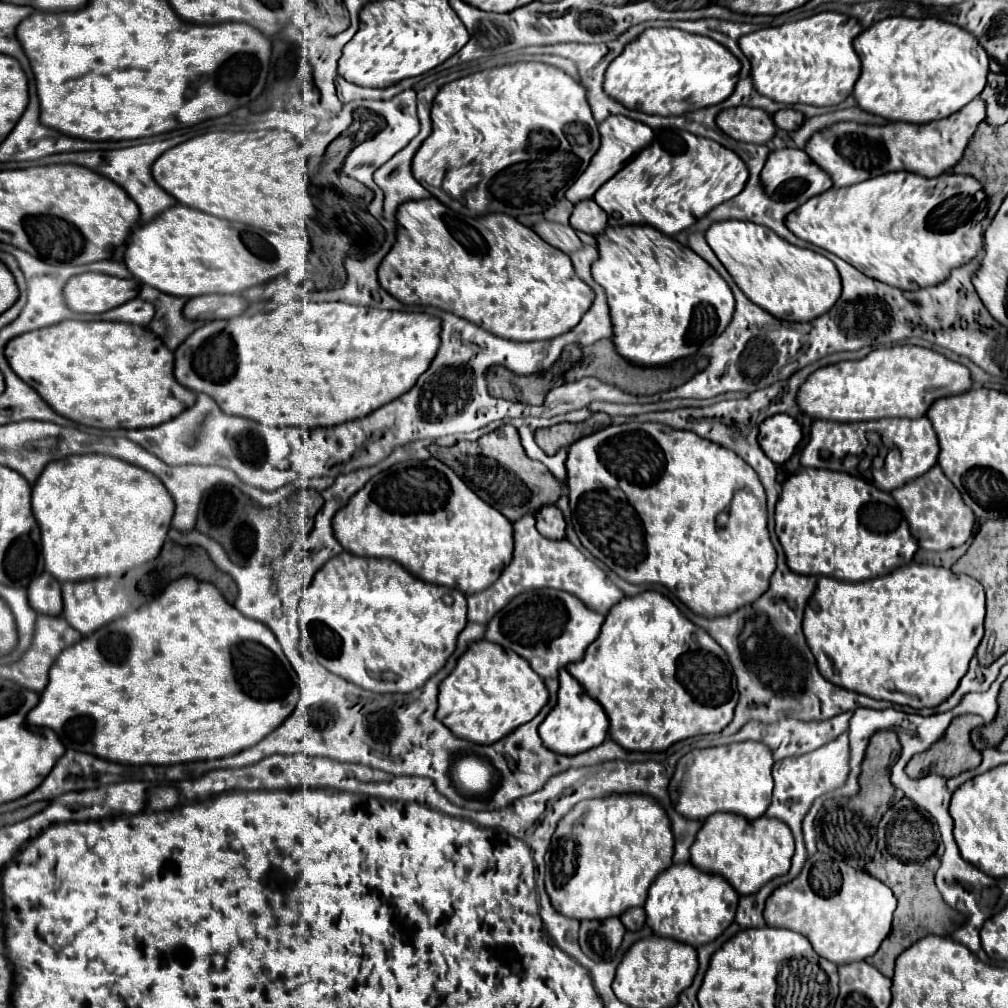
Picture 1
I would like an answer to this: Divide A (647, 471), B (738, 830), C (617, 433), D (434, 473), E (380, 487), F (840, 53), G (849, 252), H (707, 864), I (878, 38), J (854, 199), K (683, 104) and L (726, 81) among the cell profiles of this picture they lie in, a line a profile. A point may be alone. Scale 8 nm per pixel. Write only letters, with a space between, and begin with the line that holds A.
A C
B H
D E
F
G J
I
K L

